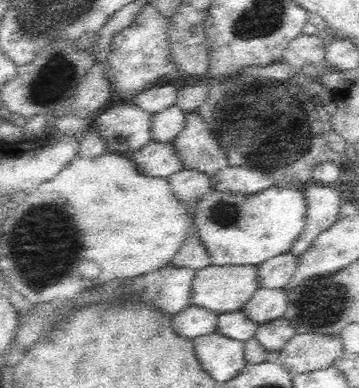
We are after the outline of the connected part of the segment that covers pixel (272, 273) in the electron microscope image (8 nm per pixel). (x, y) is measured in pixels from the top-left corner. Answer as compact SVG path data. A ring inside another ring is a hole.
M291 252L270 257L257 265L257 284L259 288L283 289L297 269L297 256Z

